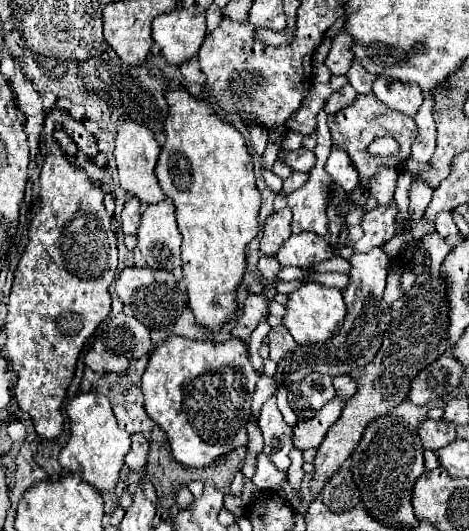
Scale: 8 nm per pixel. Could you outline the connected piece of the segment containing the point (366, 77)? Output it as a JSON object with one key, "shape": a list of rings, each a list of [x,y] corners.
{"shape":[[[353,61],[351,69],[347,71],[349,83],[351,83],[351,85],[355,87],[355,91],[361,93],[361,95],[369,95],[369,93],[371,93],[371,83],[373,83],[375,77],[377,77],[377,75],[369,73],[359,61]]]}

